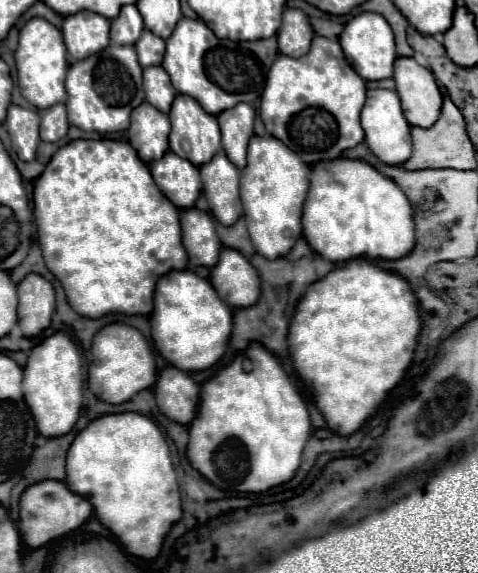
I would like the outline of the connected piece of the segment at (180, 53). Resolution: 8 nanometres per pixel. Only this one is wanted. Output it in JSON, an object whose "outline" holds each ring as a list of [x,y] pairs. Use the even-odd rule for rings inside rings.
{"outline":[[[178,20],[172,36],[166,40],[162,66],[178,92],[194,96],[214,116],[238,102],[254,102],[264,88],[264,74],[252,54],[246,54],[238,42],[218,40],[202,20]]]}

